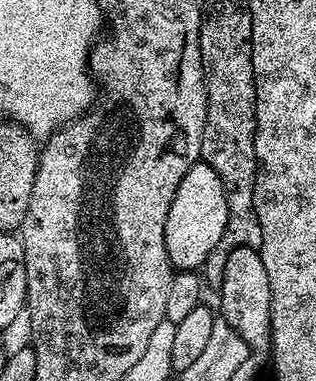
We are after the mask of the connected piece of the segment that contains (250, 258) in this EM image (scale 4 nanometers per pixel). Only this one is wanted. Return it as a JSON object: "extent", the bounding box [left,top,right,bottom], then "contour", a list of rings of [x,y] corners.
{"extent":[217,247,272,353],"contour":[[[236,247],[227,256],[223,282],[217,289],[220,317],[234,329],[254,353],[268,353],[272,347],[270,338],[270,280],[264,269],[261,253],[253,247]]]}

